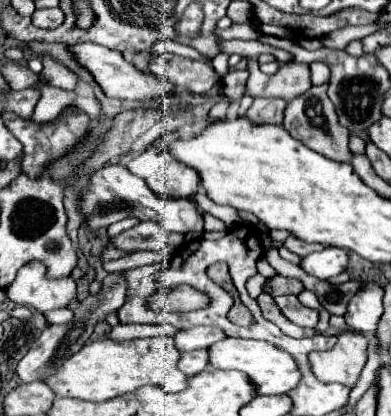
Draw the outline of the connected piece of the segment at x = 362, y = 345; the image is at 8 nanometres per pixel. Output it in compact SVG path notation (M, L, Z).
M341 334L329 352L315 352L309 358L311 372L321 382L341 382L353 388L367 362L367 338L359 334Z

